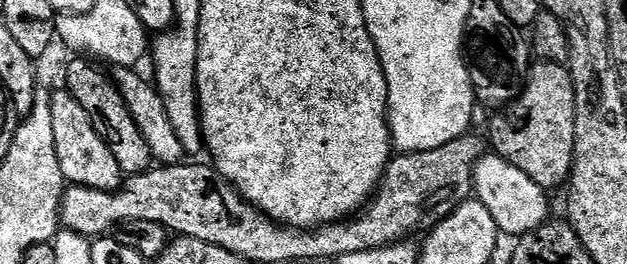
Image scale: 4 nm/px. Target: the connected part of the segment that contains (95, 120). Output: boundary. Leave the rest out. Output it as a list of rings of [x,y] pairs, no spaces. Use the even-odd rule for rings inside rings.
[[[71,60],[67,67],[65,92],[70,93],[72,99],[76,99],[76,103],[80,103],[80,107],[84,107],[92,127],[96,127],[96,135],[100,135],[100,139],[104,139],[108,151],[112,151],[112,155],[116,155],[116,163],[120,163],[123,174],[137,175],[147,172],[152,165],[150,148],[148,143],[144,143],[144,135],[140,135],[140,127],[136,127],[136,119],[132,119],[111,74],[97,69],[93,65],[95,64],[93,60],[82,60],[86,61]]]

